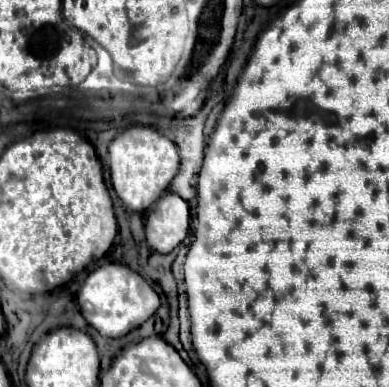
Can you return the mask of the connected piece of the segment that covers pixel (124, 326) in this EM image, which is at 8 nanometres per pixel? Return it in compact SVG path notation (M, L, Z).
M108 261L88 273L77 295L77 305L91 327L95 327L103 337L115 339L143 325L159 309L159 295L139 273L121 262Z

